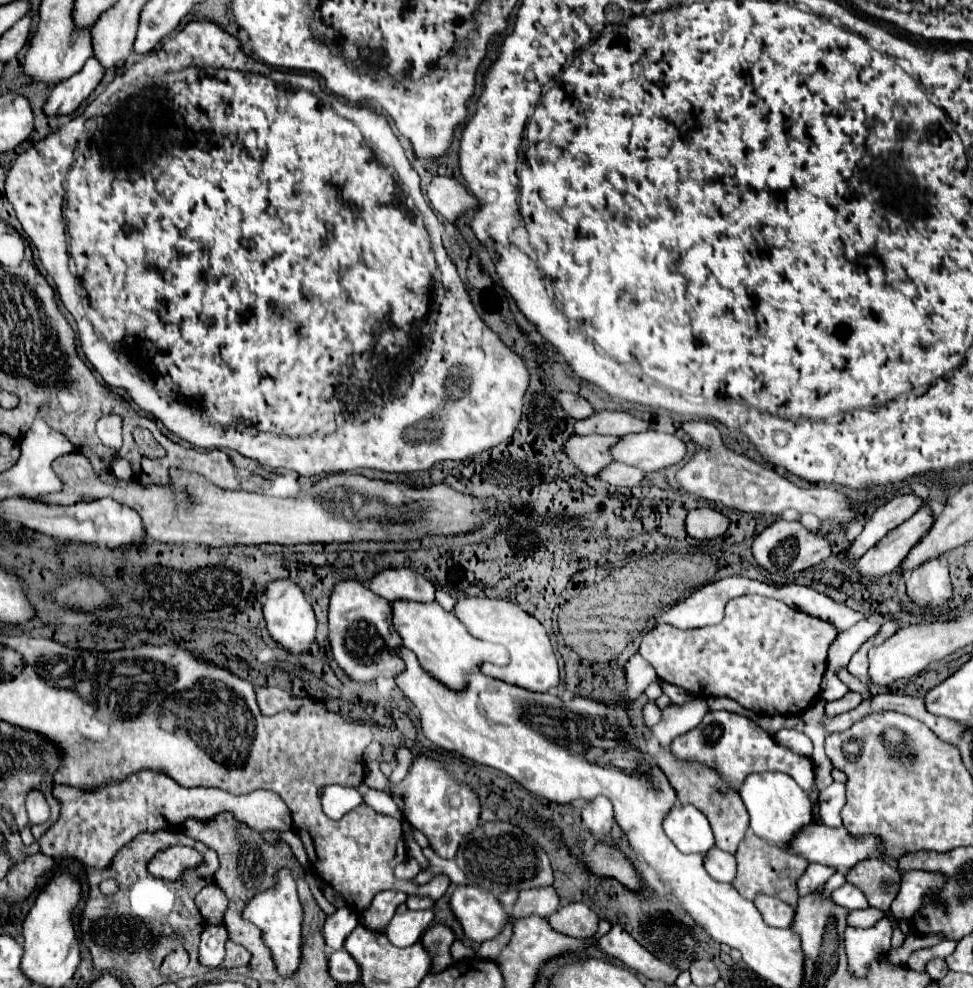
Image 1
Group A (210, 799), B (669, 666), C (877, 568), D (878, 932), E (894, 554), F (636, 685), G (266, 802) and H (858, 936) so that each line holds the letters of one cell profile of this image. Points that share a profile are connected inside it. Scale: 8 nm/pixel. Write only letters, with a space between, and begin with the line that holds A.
A G
B
C E
D H
F

